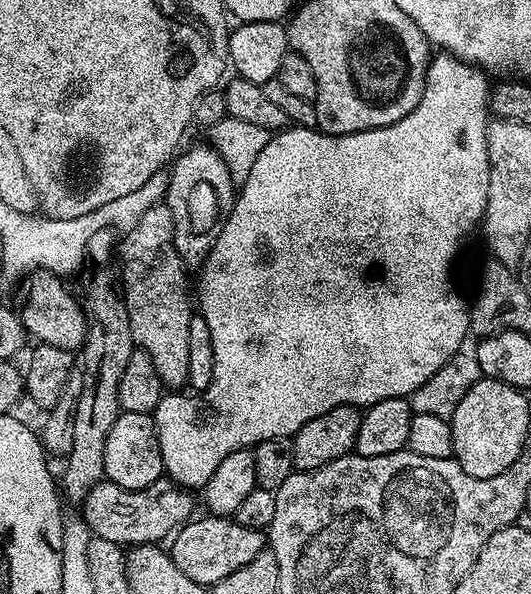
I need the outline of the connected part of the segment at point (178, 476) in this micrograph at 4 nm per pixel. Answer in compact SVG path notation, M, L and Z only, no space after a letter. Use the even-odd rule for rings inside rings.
M439 52L432 57L427 66L425 90L421 92L421 100L417 100L417 108L413 108L413 112L409 112L409 116L397 120L397 124L389 124L376 130L362 130L356 134L324 134L318 128L292 125L290 128L272 133L268 137L265 148L261 148L261 156L257 156L249 176L238 187L233 208L227 212L227 219L221 228L221 236L217 236L205 264L197 274L197 277L199 277L197 310L198 313L203 315L205 324L209 324L209 334L213 336L213 380L209 380L209 388L191 396L195 398L186 398L185 395L179 394L183 392L164 393L163 399L160 400L159 407L155 409L153 415L157 436L161 444L163 469L166 477L170 478L176 486L182 486L192 492L198 491L209 480L209 476L213 476L213 472L217 472L217 464L221 464L221 460L225 460L225 456L229 456L229 452L254 448L258 442L264 442L265 440L291 438L306 422L338 406L366 408L377 404L381 400L407 398L414 390L421 388L421 384L425 384L425 380L429 380L429 376L433 376L433 372L437 372L437 368L441 368L441 364L445 364L445 360L449 360L453 355L464 349L463 341L469 338L471 328L471 311L468 299L463 299L462 292L455 290L455 278L451 275L451 269L455 266L455 257L459 254L459 245L466 240L467 233L474 226L476 229L480 225L483 210L487 207L489 172L491 171L489 168L489 152L487 151L487 124L489 121L489 81L487 82L487 78L488 75L484 71L477 66L472 66L470 62L463 62L459 58L454 58L452 54Z

